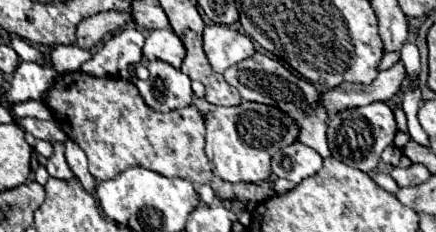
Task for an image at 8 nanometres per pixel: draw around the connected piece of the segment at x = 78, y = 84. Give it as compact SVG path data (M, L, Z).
M82 71L74 73L64 73L58 77L58 81L48 89L46 93L46 105L52 109L56 123L60 123L60 129L72 139L76 145L82 147L82 151L88 157L90 163L90 173L94 175L96 181L106 181L116 177L118 173L130 169L130 167L146 167L150 171L156 171L164 177L180 177L190 183L204 183L210 185L220 199L238 199L242 203L260 203L266 201L274 195L274 191L268 185L256 185L256 183L228 183L222 179L216 179L208 157L204 153L204 119L196 105L192 107L182 107L176 111L160 113L152 111L140 99L140 91L136 91L136 85L132 81L120 79L120 77L94 77L94 75L84 75Z

